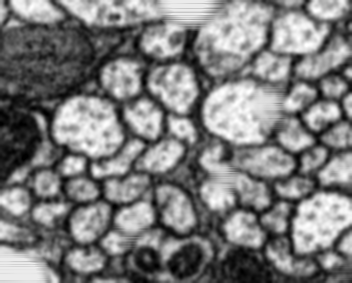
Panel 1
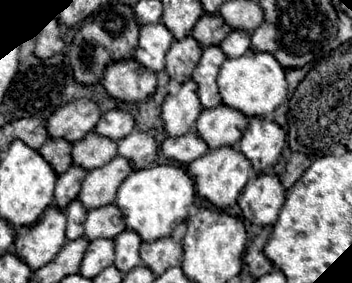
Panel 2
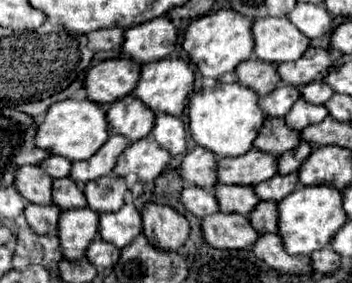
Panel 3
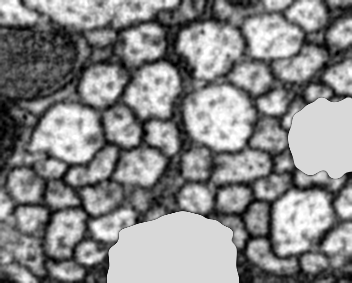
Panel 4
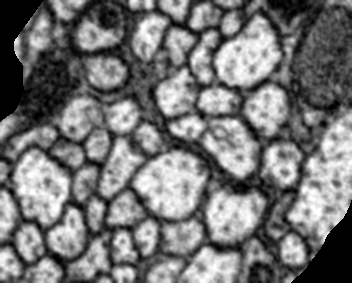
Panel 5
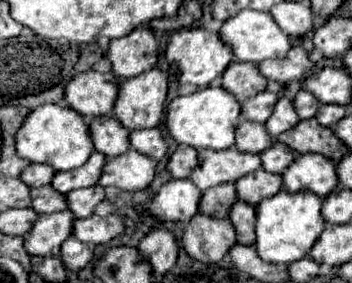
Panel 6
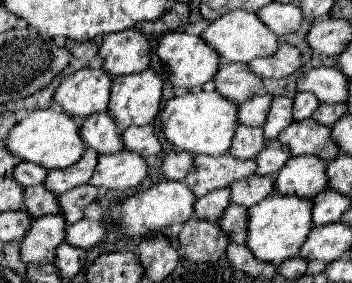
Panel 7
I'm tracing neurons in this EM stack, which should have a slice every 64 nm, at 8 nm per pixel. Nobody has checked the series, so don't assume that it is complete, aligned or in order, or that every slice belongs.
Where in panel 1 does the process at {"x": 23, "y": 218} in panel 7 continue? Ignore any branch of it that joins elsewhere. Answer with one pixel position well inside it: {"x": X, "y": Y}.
{"x": 51, "y": 215}

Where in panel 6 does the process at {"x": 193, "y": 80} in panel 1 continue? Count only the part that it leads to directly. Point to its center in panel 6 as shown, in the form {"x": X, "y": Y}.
{"x": 141, "y": 102}

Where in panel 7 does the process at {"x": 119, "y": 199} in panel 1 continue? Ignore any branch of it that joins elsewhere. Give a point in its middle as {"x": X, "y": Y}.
{"x": 72, "y": 203}

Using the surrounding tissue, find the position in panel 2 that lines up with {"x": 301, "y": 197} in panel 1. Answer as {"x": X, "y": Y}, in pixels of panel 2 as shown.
{"x": 52, "y": 192}

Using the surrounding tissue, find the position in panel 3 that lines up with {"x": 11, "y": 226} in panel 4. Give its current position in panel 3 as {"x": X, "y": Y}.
{"x": 17, "y": 228}

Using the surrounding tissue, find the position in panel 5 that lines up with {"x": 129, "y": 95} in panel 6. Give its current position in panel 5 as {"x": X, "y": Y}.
{"x": 245, "y": 134}

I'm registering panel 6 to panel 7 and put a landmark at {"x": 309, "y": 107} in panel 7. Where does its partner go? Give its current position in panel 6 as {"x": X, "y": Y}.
{"x": 305, "y": 109}

